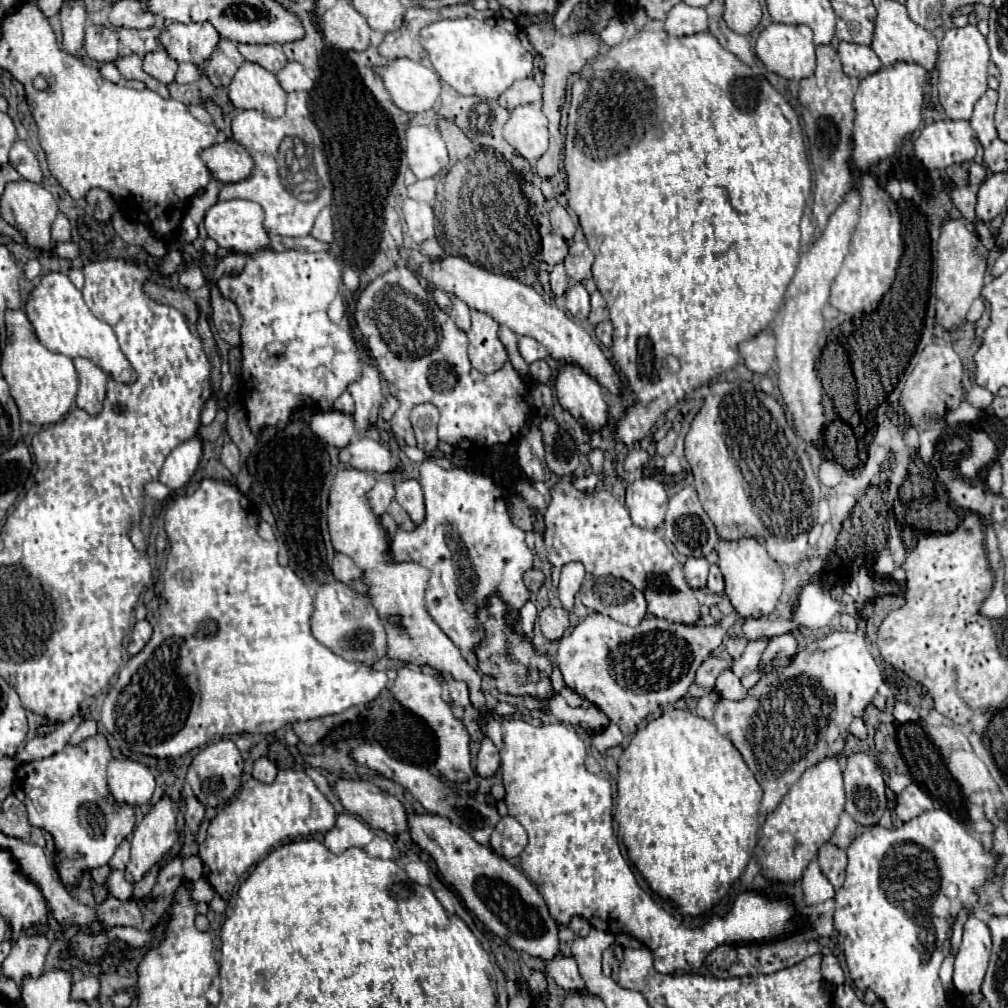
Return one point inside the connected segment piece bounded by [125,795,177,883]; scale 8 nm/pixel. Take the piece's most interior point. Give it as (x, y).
(154, 836)

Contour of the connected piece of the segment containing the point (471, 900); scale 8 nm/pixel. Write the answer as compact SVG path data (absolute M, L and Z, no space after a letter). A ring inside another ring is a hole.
M409 815L409 827L413 841L431 855L437 863L439 873L447 883L451 883L467 909L475 913L475 917L495 935L503 937L515 951L525 951L533 957L541 957L551 961L559 951L559 925L549 915L549 909L535 889L535 885L511 863L499 857L491 847L479 845L469 833L463 833L445 817L439 815ZM455 837L455 849L453 849ZM457 837L459 837L459 853L457 853Z

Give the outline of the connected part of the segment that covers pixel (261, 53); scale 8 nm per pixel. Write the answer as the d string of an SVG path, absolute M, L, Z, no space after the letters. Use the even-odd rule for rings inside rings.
M239 45L239 53L261 67L265 67L271 73L277 73L287 65L287 57L281 49L281 45Z

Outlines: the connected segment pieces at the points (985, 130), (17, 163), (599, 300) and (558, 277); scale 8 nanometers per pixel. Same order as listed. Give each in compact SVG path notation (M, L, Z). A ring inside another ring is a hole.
M987 89L985 95L977 101L973 117L971 117L971 127L977 133L977 139L983 147L991 145L991 141L997 137L993 115L995 115L995 105L997 105L997 91Z
M15 141L15 145L11 147L9 151L9 163L19 171L19 175L27 181L33 181L33 183L41 183L43 179L43 173L39 169L39 163L37 163L37 157L35 153L27 147L25 141Z
M595 291L591 295L591 313L589 313L589 323L591 325L599 325L601 321L607 321L609 319L609 311L605 307L605 299L599 291Z
M559 263L559 265L555 265L553 267L553 271L551 271L551 289L553 289L553 293L559 297L559 295L563 295L565 293L565 289L567 289L567 275L565 275L565 267L563 267L563 263Z

